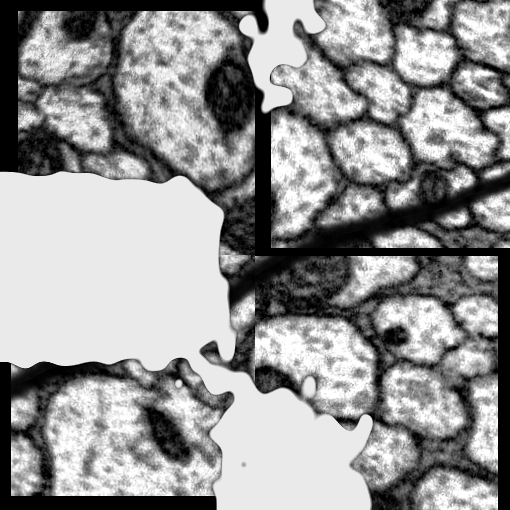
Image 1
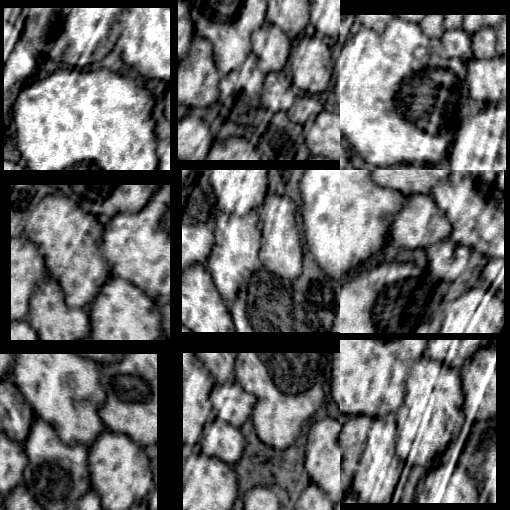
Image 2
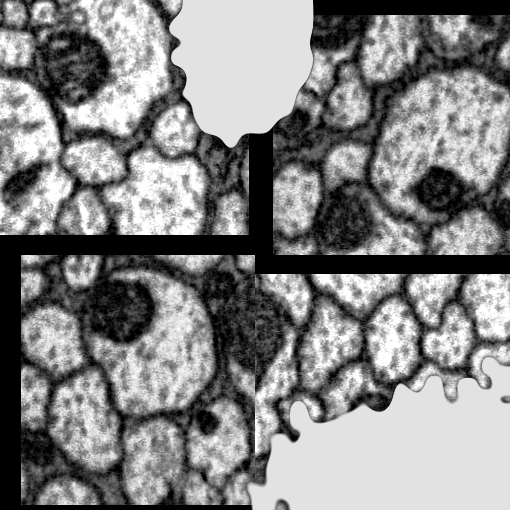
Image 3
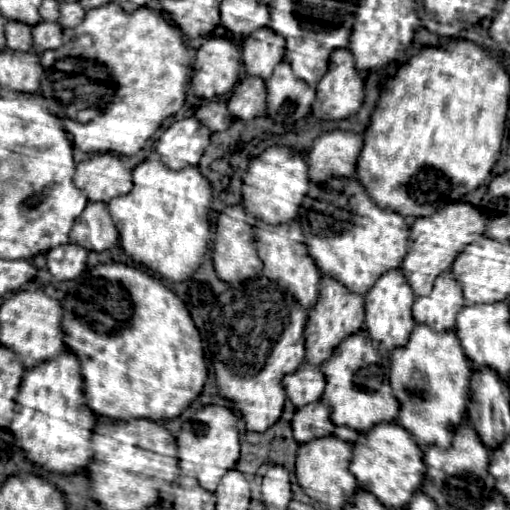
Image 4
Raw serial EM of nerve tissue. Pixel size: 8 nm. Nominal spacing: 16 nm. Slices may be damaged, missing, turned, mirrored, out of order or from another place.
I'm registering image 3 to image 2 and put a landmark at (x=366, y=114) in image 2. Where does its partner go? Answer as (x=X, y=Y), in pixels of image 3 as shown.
(x=131, y=81)

